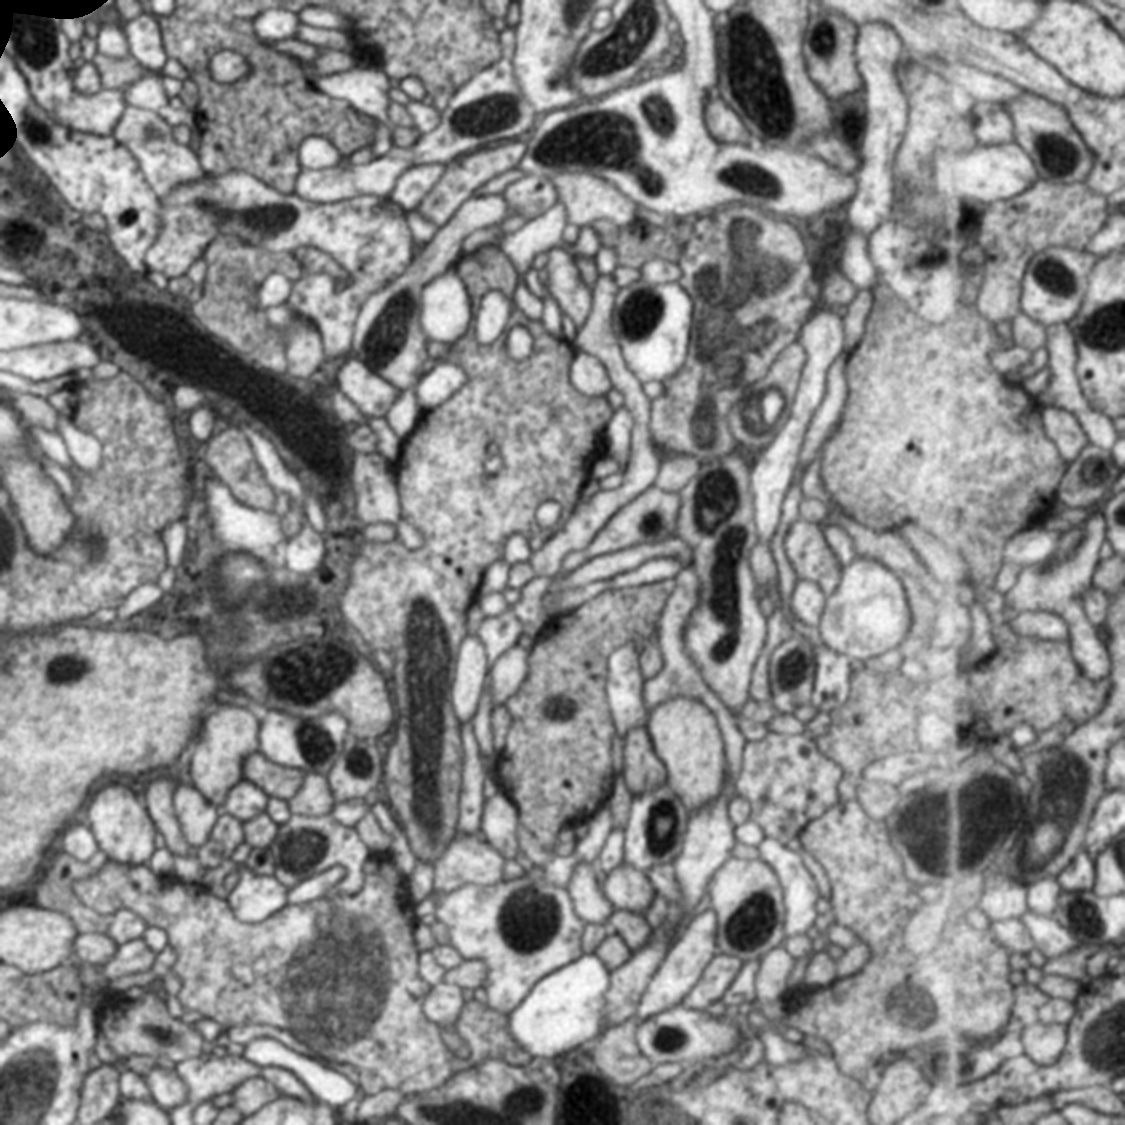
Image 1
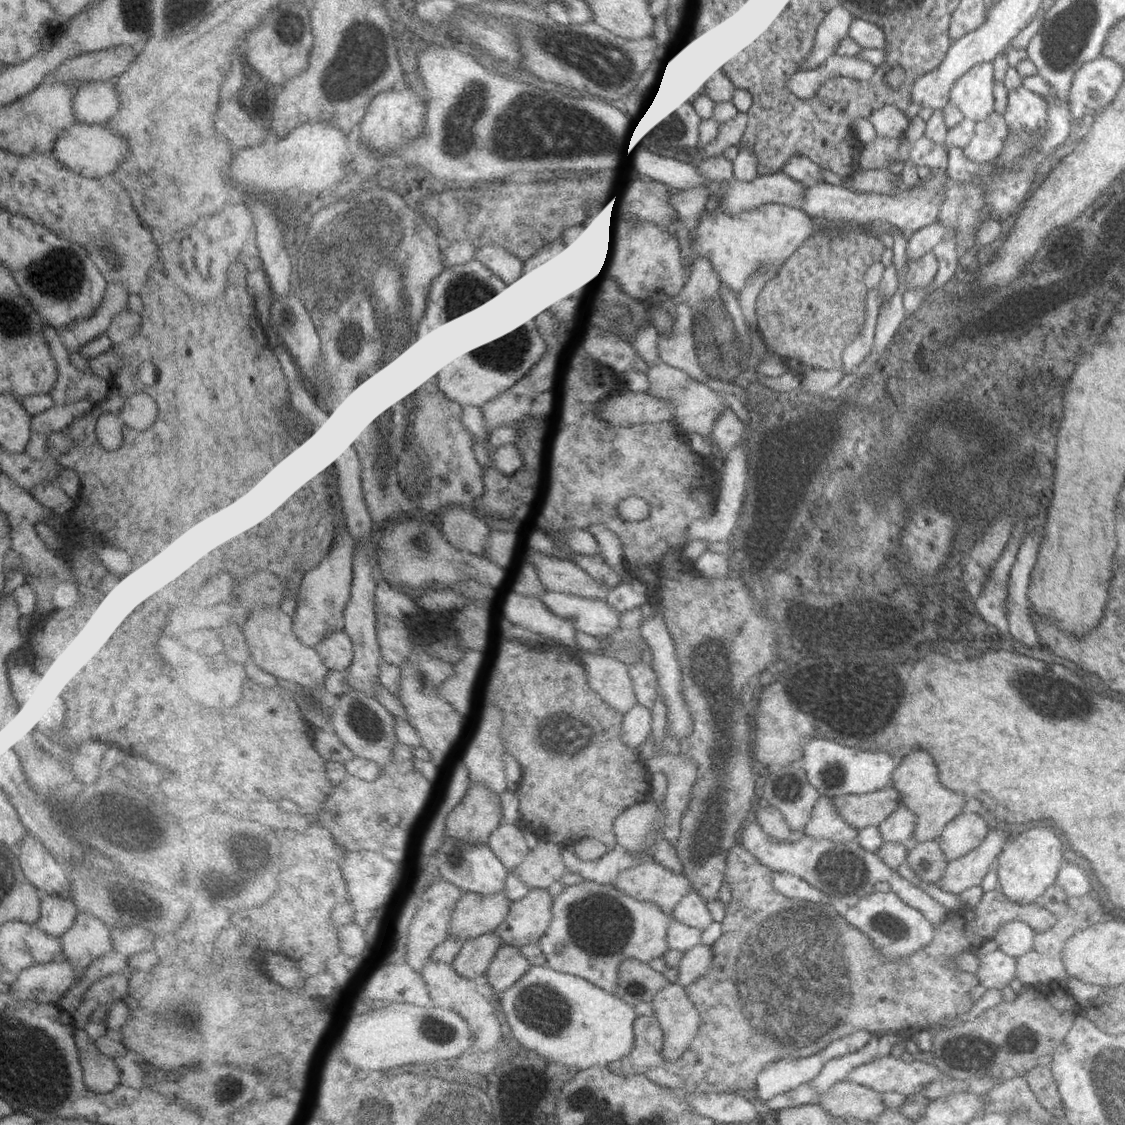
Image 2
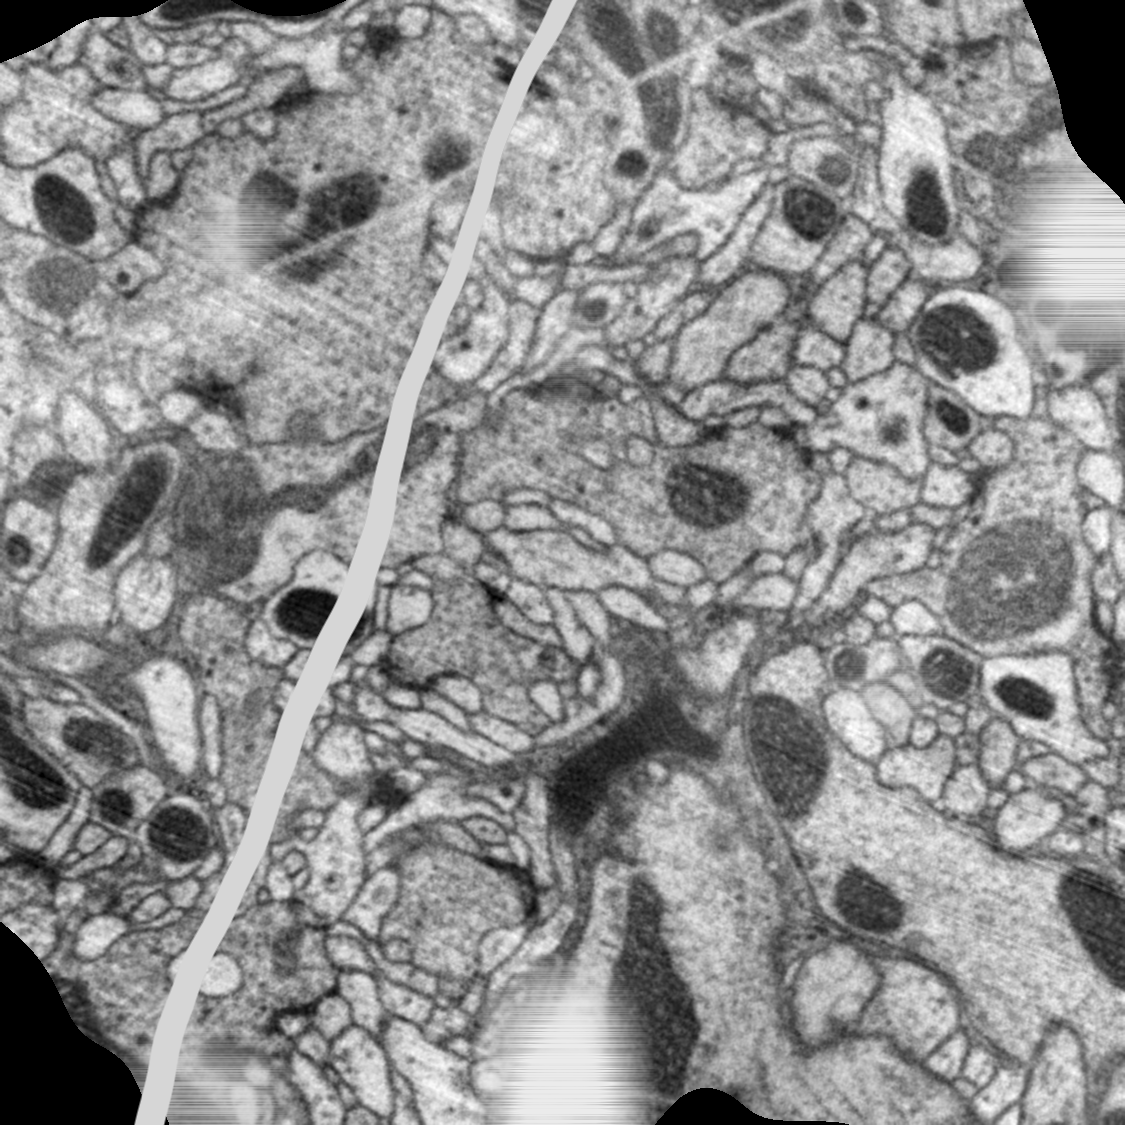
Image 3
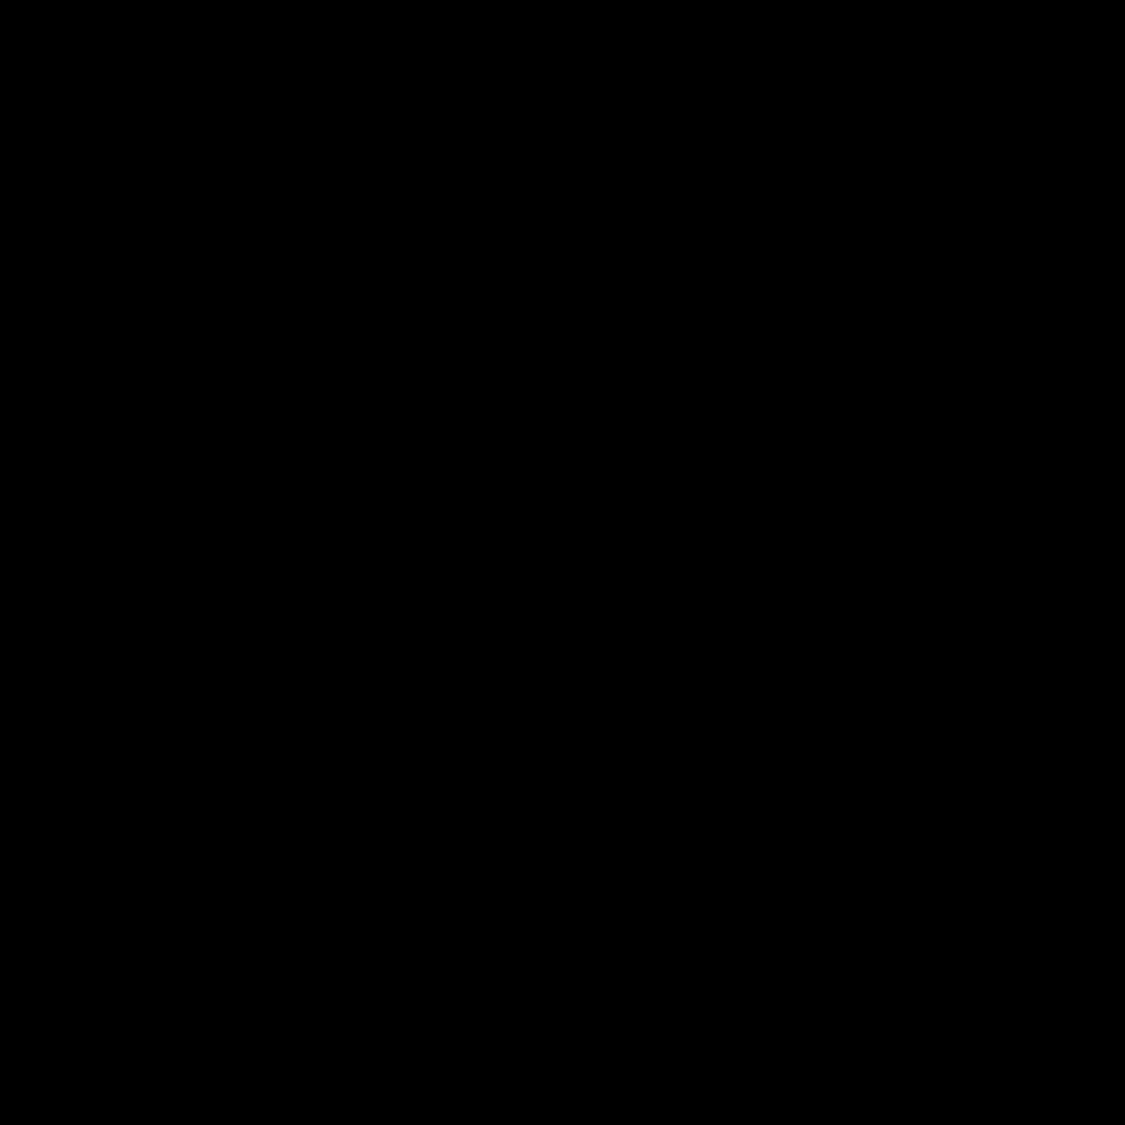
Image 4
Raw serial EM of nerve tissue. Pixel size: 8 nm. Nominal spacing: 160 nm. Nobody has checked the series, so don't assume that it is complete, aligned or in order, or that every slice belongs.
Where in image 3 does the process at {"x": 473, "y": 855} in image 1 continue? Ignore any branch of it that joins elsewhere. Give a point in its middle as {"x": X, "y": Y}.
{"x": 879, "y": 485}

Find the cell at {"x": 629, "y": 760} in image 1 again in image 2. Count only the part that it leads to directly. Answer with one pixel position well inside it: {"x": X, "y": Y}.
{"x": 470, "y": 826}

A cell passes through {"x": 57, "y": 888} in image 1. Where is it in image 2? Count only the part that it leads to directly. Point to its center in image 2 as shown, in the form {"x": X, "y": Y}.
{"x": 1072, "y": 916}

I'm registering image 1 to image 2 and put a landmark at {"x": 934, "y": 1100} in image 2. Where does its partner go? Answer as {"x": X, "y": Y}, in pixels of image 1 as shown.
{"x": 214, "y": 1092}

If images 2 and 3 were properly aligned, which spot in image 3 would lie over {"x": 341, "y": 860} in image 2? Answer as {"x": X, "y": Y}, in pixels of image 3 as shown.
{"x": 683, "y": 204}

